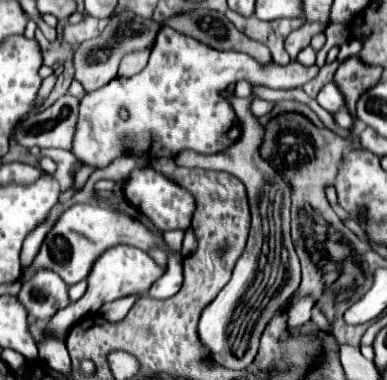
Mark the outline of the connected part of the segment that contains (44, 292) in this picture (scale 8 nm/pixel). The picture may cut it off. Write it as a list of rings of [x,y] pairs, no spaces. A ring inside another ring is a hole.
[[[39,269],[29,281],[23,281],[17,299],[25,305],[31,317],[43,323],[69,305],[65,281],[51,269]]]

